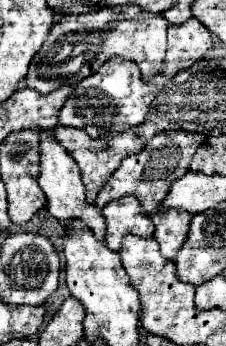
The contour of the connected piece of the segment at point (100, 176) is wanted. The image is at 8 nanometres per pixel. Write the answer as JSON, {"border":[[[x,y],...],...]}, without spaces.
{"border":[[[56,126],[54,128],[54,136],[68,150],[68,154],[72,154],[72,158],[78,162],[80,172],[82,172],[82,182],[86,186],[86,202],[88,204],[94,204],[100,186],[104,186],[104,182],[118,168],[122,158],[126,158],[130,154],[138,154],[144,148],[144,142],[136,134],[136,128],[128,128],[126,132],[114,132],[114,134],[100,136],[100,138],[90,138],[82,128]]]}

